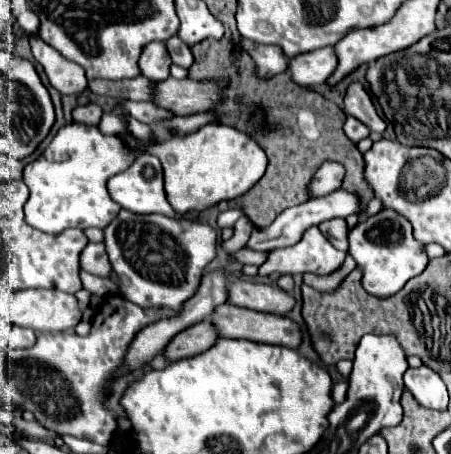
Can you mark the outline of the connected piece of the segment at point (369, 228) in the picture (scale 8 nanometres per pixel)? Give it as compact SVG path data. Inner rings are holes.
M381 210L379 214L369 216L351 228L349 254L363 270L364 289L379 298L397 293L409 278L421 274L429 264L425 244L415 240L411 224L401 214L395 214L395 210Z

